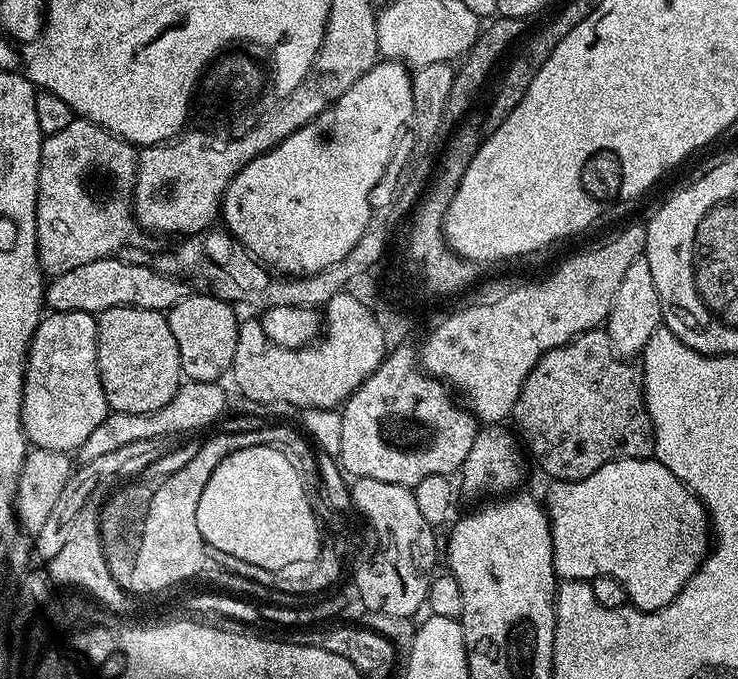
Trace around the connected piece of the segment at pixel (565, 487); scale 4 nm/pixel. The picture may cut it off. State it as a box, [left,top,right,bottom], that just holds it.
[546,458,710,612]

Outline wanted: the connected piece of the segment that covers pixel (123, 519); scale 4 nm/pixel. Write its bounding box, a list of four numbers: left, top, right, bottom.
[99,438,198,588]

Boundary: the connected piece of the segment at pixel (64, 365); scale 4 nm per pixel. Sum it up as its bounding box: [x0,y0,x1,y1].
[22,311,110,453]

